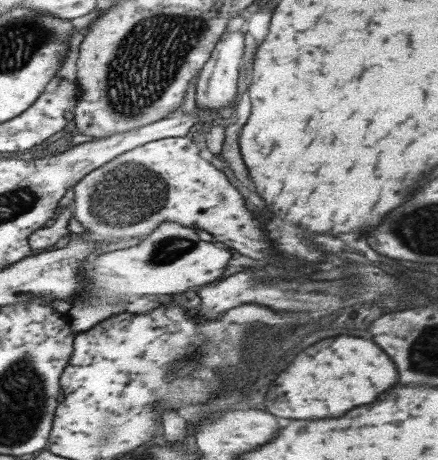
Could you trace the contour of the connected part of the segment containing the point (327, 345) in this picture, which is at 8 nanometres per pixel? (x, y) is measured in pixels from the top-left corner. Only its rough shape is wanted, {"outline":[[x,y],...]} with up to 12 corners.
{"outline":[[353,336],[301,350],[265,392],[291,420],[337,418],[397,384]]}

